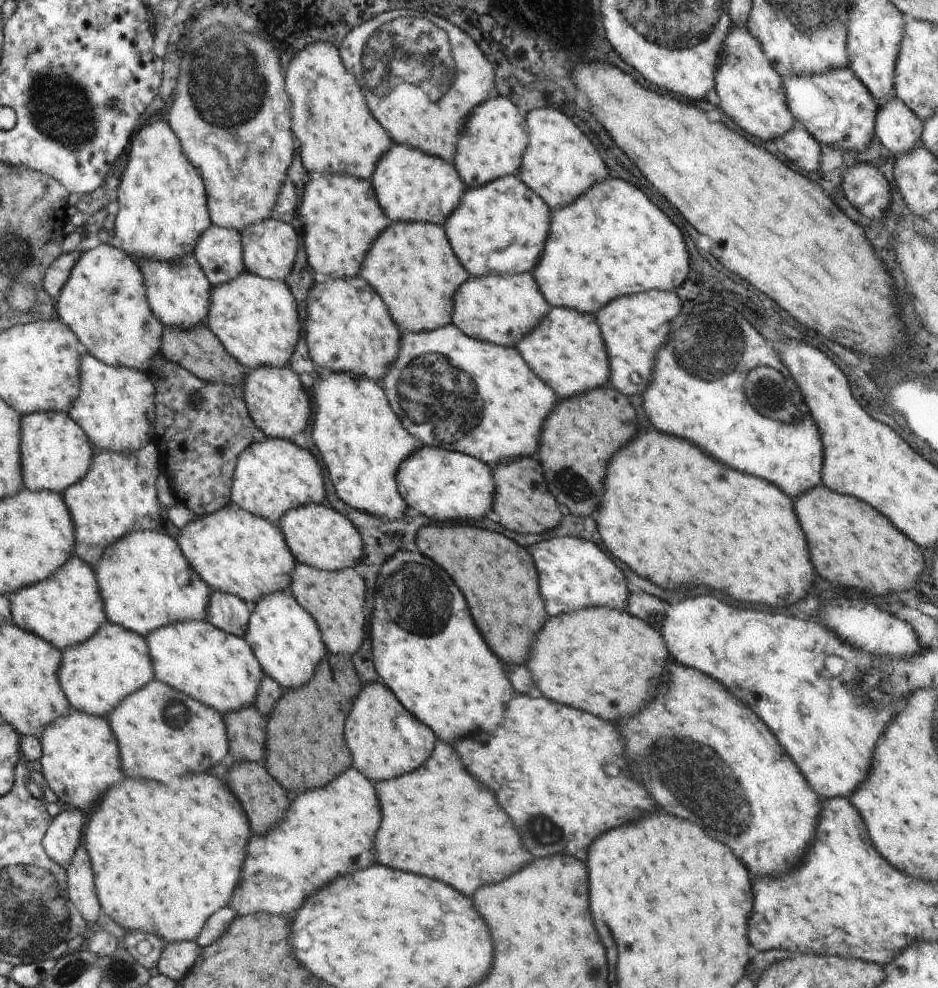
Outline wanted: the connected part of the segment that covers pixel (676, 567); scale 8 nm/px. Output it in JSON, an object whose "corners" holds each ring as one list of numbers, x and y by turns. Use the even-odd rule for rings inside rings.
{"corners":[[654,428,640,432,611,457,603,496,595,514,604,546,638,576,660,588,680,588,692,582,720,590,740,602,792,606,806,598,816,578,808,544,796,520,792,500,774,484,712,462,689,440]]}

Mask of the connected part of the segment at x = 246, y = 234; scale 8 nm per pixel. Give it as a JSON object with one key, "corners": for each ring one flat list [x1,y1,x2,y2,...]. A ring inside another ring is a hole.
{"corners":[[270,218,261,223,250,225,240,234,245,270,265,279,283,282,290,274,297,257,298,242,296,238,298,236,294,227,290,223]]}

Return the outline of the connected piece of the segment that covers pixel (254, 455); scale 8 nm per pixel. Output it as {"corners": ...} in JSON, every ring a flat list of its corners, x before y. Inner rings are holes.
{"corners":[[266,437,259,443,252,443,238,457,231,484,231,502,249,513,261,516,271,523,280,524,281,518,290,509,304,505,320,505,326,496,322,469,308,449,298,447,286,439]]}

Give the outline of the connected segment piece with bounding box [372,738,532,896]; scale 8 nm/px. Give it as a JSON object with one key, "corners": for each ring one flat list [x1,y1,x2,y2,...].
{"corners":[[438,738,432,756,428,757,424,766,420,766,412,774,372,782,383,816,374,846,378,860,385,867,394,866,396,870,430,876,434,880,450,884,466,896,472,896,476,888,488,882,500,882,524,868,524,864,532,860,532,854,522,846,522,840,512,826,512,820,508,820,506,812,496,804,494,794,476,782,478,780,474,780,460,764,454,748]]}

